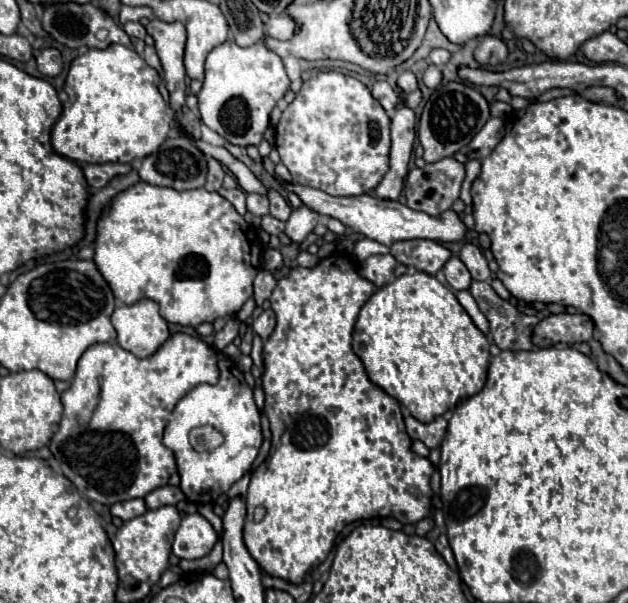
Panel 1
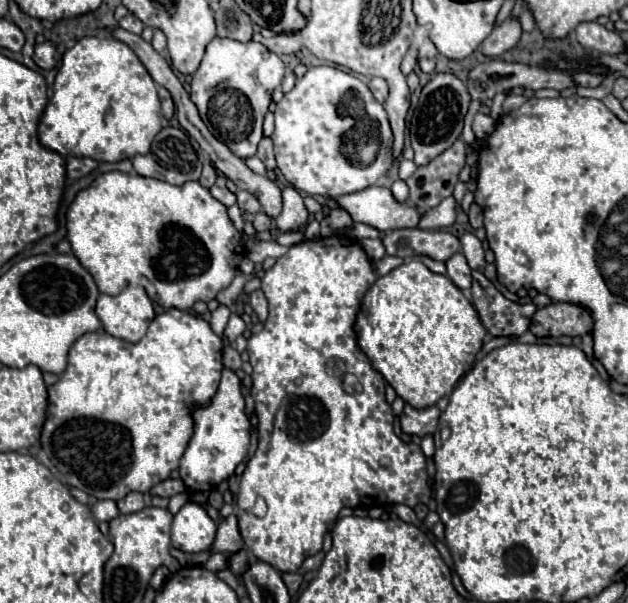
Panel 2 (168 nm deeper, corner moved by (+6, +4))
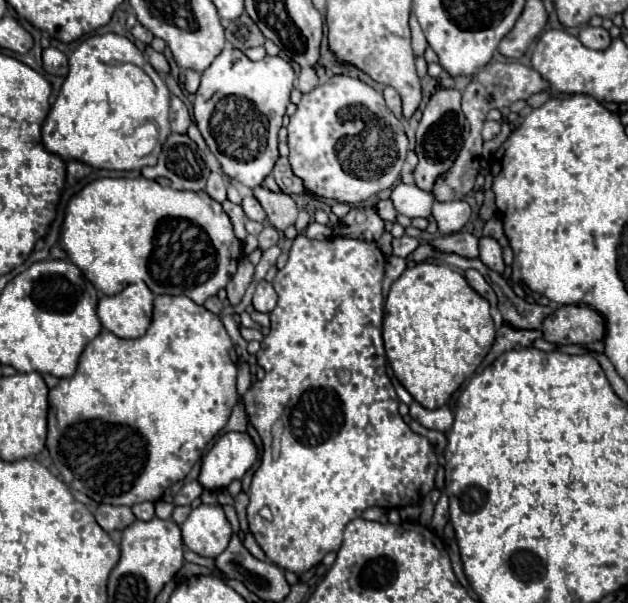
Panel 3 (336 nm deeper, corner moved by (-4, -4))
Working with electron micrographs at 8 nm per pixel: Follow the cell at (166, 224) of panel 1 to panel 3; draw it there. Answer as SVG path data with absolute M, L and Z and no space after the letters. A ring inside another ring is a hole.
M99 178L87 184L67 204L61 244L71 262L105 296L115 296L141 280L153 294L187 296L199 306L227 286L243 258L243 244L233 232L231 218L205 190L181 192L147 178Z

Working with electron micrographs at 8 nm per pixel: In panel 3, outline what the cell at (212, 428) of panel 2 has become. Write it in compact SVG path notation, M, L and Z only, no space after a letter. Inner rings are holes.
M223 432L203 456L199 482L205 490L227 488L257 460L257 448L245 432Z

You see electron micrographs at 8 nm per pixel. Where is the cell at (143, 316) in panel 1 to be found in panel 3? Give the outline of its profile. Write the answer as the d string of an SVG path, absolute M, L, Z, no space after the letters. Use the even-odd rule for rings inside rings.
M131 284L121 294L103 296L97 316L103 328L119 338L141 338L153 320L153 294L143 284Z

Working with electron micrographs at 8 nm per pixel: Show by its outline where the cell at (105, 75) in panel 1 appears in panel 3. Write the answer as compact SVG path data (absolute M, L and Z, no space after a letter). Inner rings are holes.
M117 34L91 36L81 42L69 58L69 74L41 128L43 146L63 160L79 160L93 168L125 172L155 166L169 132L169 90L157 74L151 72L143 52L137 50L137 46L125 36Z

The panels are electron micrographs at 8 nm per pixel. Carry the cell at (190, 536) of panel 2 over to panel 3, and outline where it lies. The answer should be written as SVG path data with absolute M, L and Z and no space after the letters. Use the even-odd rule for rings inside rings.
M201 504L191 510L189 518L181 526L183 544L199 556L217 558L231 540L231 526L221 506Z

